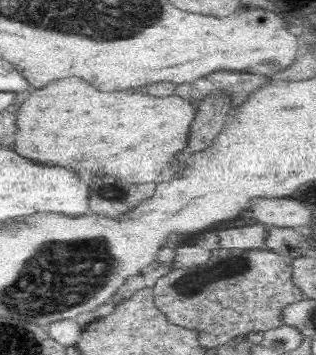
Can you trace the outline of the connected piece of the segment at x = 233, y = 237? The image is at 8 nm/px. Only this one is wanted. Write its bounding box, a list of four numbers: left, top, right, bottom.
[219,222,267,250]

